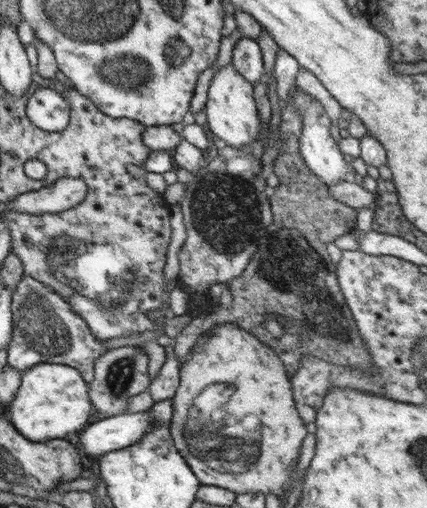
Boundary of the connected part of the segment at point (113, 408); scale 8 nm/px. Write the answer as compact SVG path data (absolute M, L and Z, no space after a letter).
M124 346L110 349L95 366L95 379L90 384L93 405L97 407L100 417L113 417L127 409L129 399L150 387L148 375L148 355L142 346Z

